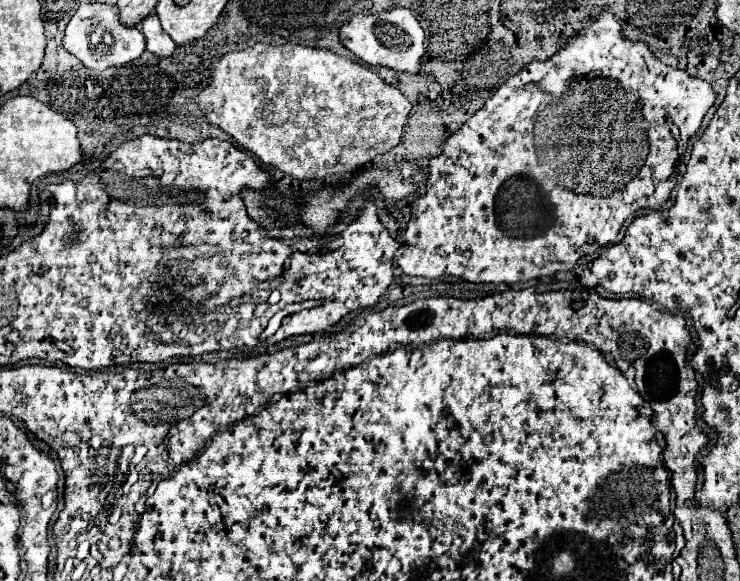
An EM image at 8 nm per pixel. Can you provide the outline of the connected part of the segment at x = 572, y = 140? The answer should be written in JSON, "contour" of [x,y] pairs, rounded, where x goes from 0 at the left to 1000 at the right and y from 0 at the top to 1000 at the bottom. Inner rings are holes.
{"contour":[[[818,14],[807,34],[801,34],[793,48],[782,55],[782,62],[772,62],[766,79],[758,83],[753,93],[739,100],[736,107],[718,107],[712,110],[701,127],[688,134],[682,145],[672,151],[672,158],[653,179],[650,189],[645,189],[618,227],[612,227],[601,248],[599,262],[580,275],[580,306],[574,334],[564,341],[564,358],[557,367],[558,375],[550,386],[547,396],[547,434],[539,441],[539,461],[547,472],[555,475],[572,475],[572,478],[593,478],[599,472],[626,478],[631,485],[666,485],[666,489],[696,489],[696,485],[712,485],[731,475],[745,475],[755,465],[769,465],[774,454],[791,441],[801,437],[811,427],[822,427],[832,420],[831,410],[836,403],[836,392],[847,375],[869,372],[878,363],[891,361],[896,348],[901,348],[907,327],[915,317],[912,293],[915,275],[927,262],[930,239],[946,220],[950,200],[966,176],[966,158],[958,141],[947,134],[936,134],[926,120],[907,117],[888,103],[880,90],[880,83],[872,72],[850,69],[839,59],[839,41],[831,31],[831,24]],[[907,200],[911,213],[919,224],[920,246],[909,238],[901,203]]]}

